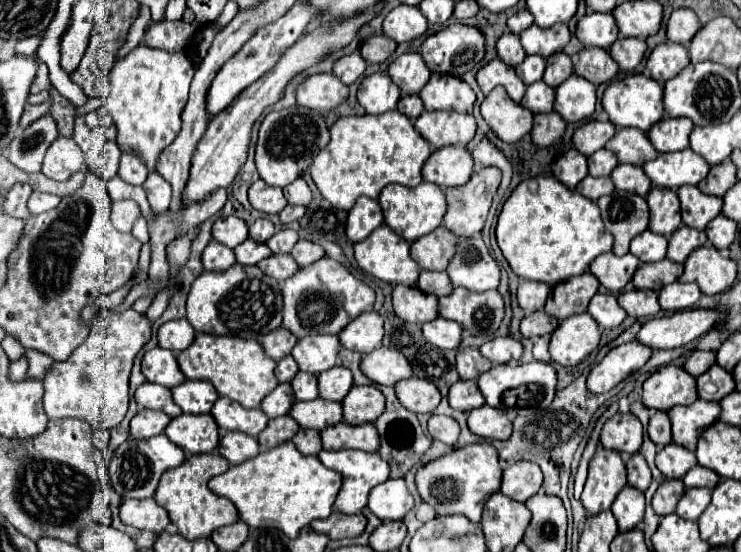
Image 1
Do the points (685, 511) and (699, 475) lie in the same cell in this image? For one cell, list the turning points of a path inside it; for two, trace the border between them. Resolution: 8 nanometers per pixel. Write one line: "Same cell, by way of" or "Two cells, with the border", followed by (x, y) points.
Two cells, with the border (685, 488), (704, 487), (713, 490)

